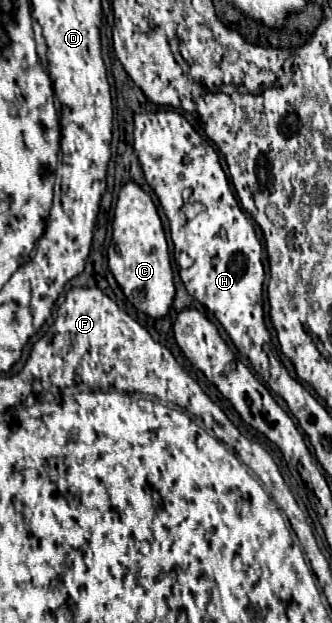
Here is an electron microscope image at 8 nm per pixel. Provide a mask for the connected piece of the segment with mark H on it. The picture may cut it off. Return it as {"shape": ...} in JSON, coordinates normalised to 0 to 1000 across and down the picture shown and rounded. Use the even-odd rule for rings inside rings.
{"shape":[[[494,177],[494,180],[452,180],[452,183],[410,183],[404,186],[404,241],[416,244],[440,292],[470,308],[506,356],[512,356],[512,379],[524,388],[524,414],[542,430],[542,446],[560,465],[620,494],[633,498],[651,514],[675,523],[687,539],[699,543],[705,555],[729,571],[753,578],[765,594],[795,607],[813,610],[807,597],[807,571],[795,565],[795,552],[813,549],[813,530],[795,514],[795,427],[789,427],[789,395],[759,363],[747,343],[723,334],[693,292],[657,260],[657,247],[633,231],[620,231],[602,215],[572,202],[572,196],[542,186],[536,180]],[[614,234],[614,247],[584,250],[584,238]],[[663,369],[681,369],[681,382],[663,382]]]}

